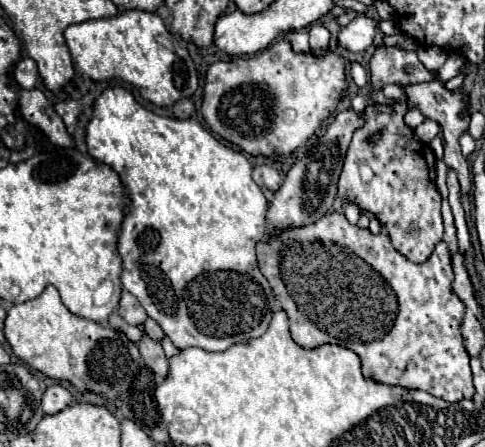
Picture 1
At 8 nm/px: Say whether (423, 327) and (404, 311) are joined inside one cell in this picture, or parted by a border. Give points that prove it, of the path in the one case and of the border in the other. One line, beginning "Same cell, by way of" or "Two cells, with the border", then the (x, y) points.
Same cell, by way of (420, 314)

